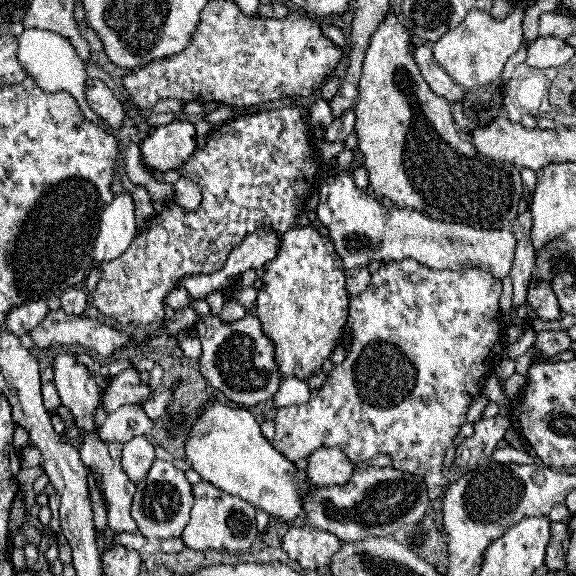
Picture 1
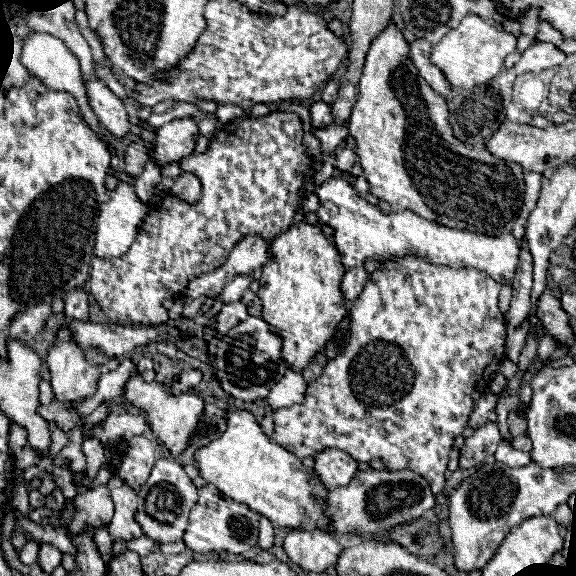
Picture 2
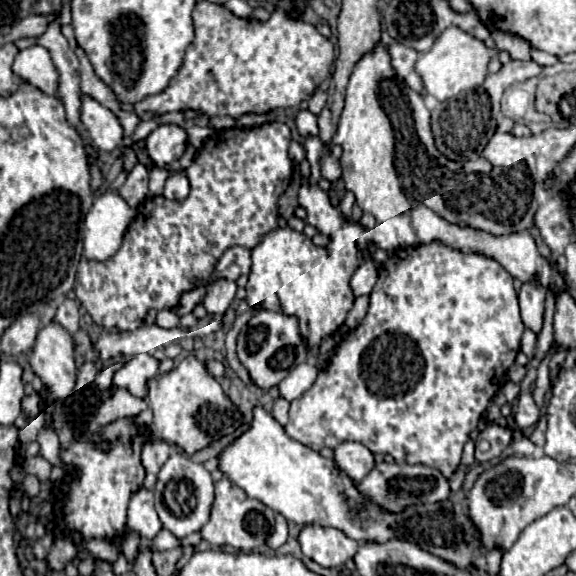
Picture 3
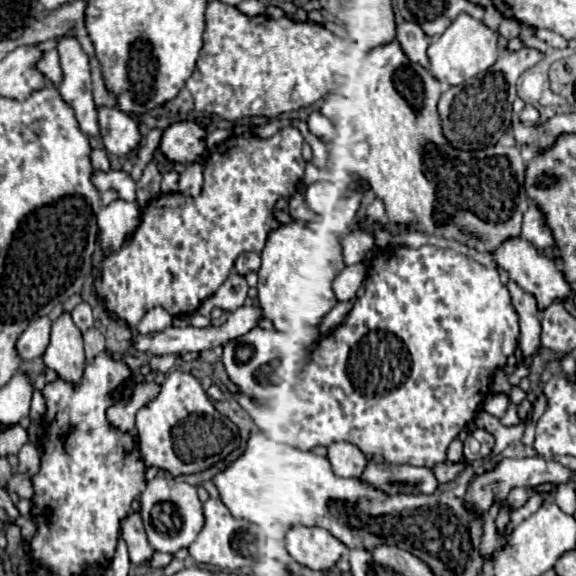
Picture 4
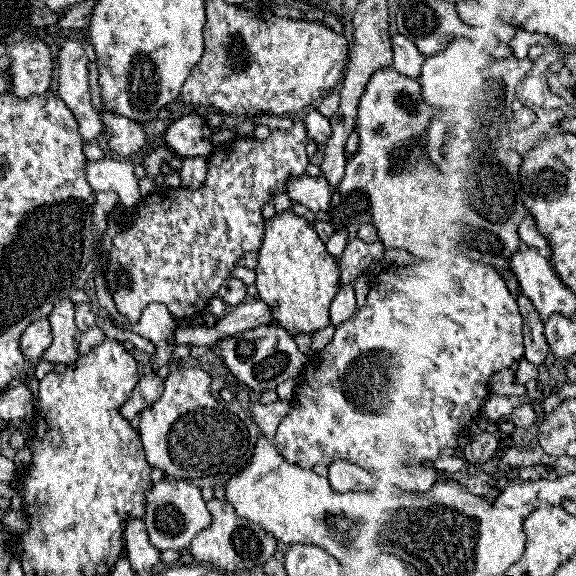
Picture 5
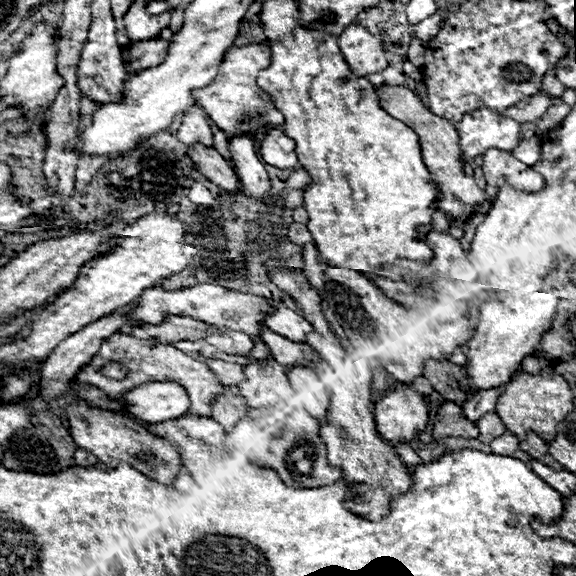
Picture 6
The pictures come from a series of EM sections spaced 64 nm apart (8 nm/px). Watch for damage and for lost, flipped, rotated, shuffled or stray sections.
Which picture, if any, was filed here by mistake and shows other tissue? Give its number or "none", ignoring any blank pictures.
6

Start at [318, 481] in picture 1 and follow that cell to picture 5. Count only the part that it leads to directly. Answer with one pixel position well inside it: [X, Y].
[343, 477]

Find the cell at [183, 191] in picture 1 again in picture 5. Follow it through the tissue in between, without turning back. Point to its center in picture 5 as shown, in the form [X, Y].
[194, 171]

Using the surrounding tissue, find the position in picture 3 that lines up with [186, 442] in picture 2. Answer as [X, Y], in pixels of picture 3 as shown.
[199, 434]

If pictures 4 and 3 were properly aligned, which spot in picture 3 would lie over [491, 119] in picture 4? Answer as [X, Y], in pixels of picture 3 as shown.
[477, 136]

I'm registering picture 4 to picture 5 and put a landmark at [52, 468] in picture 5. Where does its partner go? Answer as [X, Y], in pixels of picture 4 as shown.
[52, 469]

